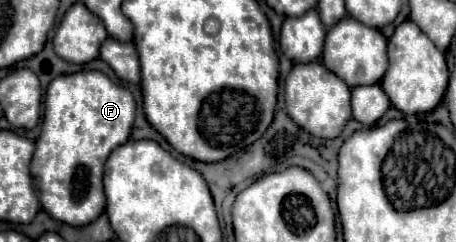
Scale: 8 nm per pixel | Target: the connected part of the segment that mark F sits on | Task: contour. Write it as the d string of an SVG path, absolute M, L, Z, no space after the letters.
M99 70L63 74L51 80L45 94L41 134L31 160L35 194L51 218L71 226L85 226L105 210L103 164L113 148L129 140L133 120L133 94Z

